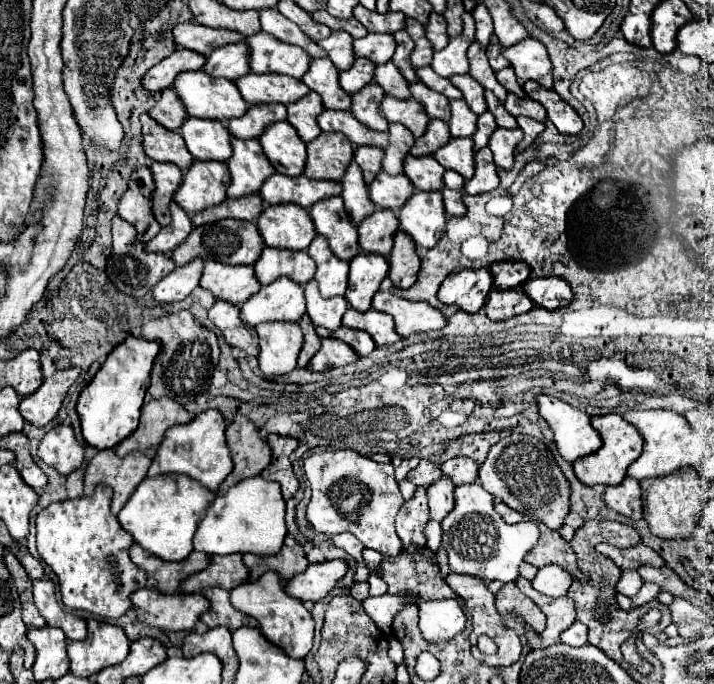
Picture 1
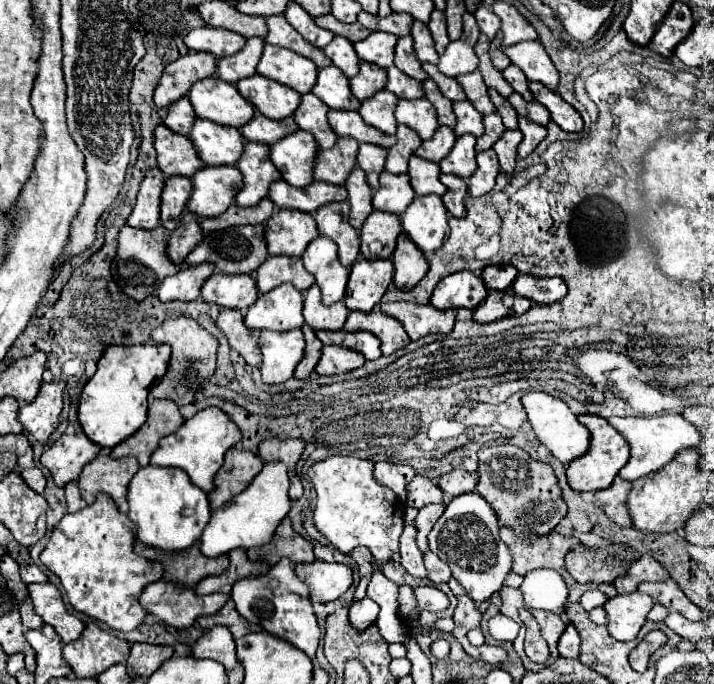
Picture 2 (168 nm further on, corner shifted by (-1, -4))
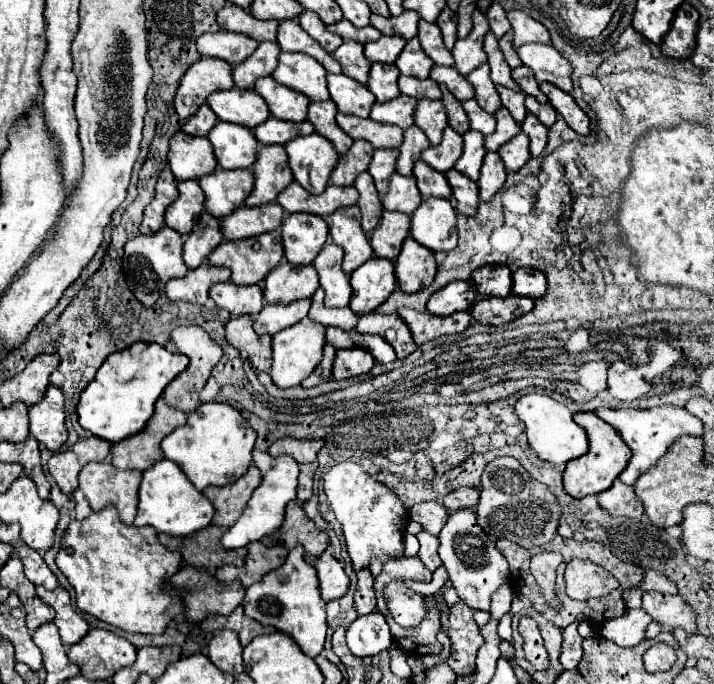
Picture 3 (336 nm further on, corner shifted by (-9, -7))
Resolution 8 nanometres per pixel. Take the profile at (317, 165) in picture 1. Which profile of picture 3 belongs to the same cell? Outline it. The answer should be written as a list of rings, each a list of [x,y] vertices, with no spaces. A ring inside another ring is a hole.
[[[357,139],[353,141],[351,149],[339,157],[337,167],[331,173],[331,183],[333,185],[353,185],[355,177],[363,171],[367,171],[369,163],[373,157],[373,147],[371,143]]]

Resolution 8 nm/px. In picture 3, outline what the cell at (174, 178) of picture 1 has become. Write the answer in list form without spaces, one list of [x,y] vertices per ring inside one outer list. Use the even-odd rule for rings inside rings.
[[[181,181],[179,197],[165,211],[165,225],[181,235],[191,233],[193,225],[199,221],[203,211],[205,193],[197,181]]]

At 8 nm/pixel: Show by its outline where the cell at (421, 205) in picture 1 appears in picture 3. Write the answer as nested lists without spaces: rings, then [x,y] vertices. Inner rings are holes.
[[[429,197],[411,215],[411,235],[431,251],[453,251],[457,247],[457,213],[449,199]]]

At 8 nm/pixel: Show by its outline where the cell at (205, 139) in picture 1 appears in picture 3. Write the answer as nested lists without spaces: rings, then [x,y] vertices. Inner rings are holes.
[[[217,121],[217,125],[209,131],[209,141],[221,169],[251,167],[259,151],[255,135],[247,127],[231,123]]]

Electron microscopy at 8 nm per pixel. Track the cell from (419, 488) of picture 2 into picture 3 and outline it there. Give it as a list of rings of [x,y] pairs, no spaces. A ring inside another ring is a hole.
[[[423,501],[409,509],[409,517],[421,523],[423,529],[431,533],[439,533],[449,517],[449,511],[445,509],[445,505],[441,505],[441,501]]]

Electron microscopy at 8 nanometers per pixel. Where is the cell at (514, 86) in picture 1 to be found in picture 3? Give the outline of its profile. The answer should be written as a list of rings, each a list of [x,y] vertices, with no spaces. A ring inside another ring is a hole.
[[[521,65],[521,67],[513,69],[513,71],[511,71],[511,77],[519,83],[519,87],[521,87],[527,95],[533,95],[539,103],[547,103],[547,97],[541,93],[539,83],[537,83],[537,79],[535,79],[535,73],[533,73],[527,65]]]

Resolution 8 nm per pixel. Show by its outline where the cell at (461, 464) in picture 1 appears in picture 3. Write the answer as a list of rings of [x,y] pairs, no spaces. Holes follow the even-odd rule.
[[[459,487],[451,493],[447,493],[443,499],[443,505],[449,511],[463,509],[463,507],[475,507],[477,503],[479,503],[479,489],[473,489],[473,487]]]

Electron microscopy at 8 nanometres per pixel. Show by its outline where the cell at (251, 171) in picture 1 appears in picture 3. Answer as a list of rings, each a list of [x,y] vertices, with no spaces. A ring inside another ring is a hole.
[[[265,145],[259,149],[253,163],[255,185],[245,205],[259,207],[277,199],[279,191],[293,181],[293,173],[287,165],[287,155],[283,145]]]

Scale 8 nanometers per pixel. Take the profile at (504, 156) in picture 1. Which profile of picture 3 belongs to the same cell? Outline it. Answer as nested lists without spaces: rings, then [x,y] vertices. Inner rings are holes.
[[[525,133],[515,135],[511,141],[507,141],[501,149],[499,155],[507,167],[507,171],[519,171],[529,159],[529,137]]]

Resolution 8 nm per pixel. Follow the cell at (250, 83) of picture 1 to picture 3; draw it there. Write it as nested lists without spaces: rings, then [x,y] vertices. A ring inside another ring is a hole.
[[[261,77],[259,81],[255,81],[253,91],[265,99],[273,117],[293,123],[305,121],[309,99],[303,93],[279,85],[273,77]]]

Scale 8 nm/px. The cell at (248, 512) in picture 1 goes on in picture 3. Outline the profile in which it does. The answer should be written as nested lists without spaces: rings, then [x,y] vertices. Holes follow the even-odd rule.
[[[253,451],[253,463],[263,473],[263,481],[253,491],[253,495],[251,495],[247,507],[243,509],[241,517],[221,535],[219,543],[225,549],[245,547],[251,541],[259,541],[261,537],[273,535],[275,531],[279,531],[279,527],[283,525],[283,519],[285,519],[285,507],[297,495],[297,475],[299,475],[299,467],[297,467],[297,463],[295,463],[293,457],[287,457],[287,455],[283,455],[283,457],[269,457],[269,453]]]

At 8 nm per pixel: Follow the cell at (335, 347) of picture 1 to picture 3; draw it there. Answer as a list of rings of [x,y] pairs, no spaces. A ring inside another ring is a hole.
[[[339,349],[333,363],[333,379],[347,379],[355,375],[369,373],[375,365],[375,359],[365,349]]]

